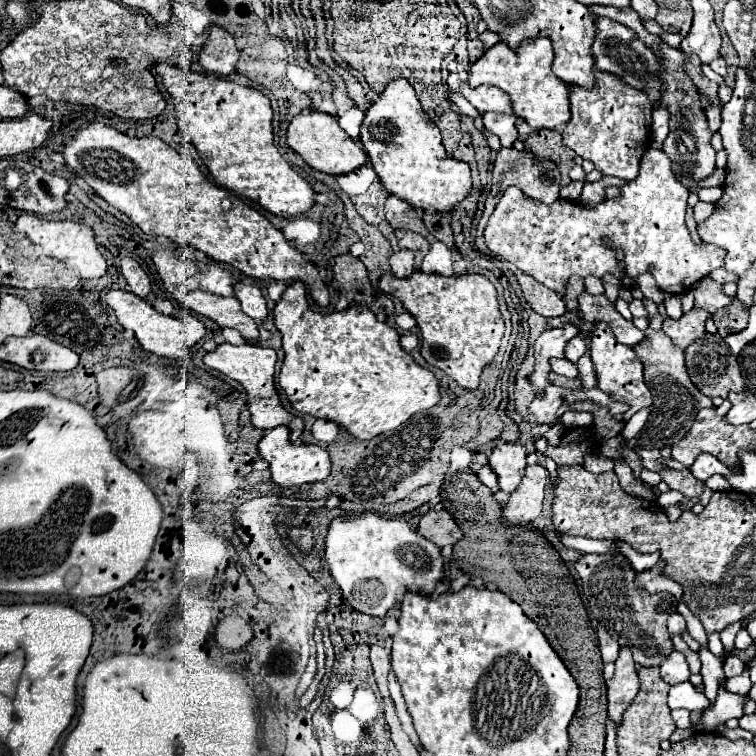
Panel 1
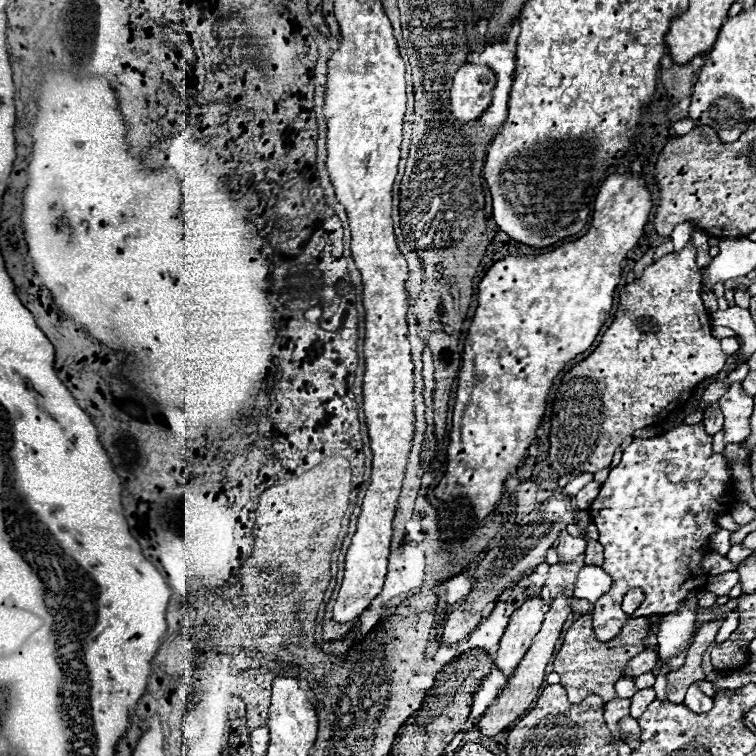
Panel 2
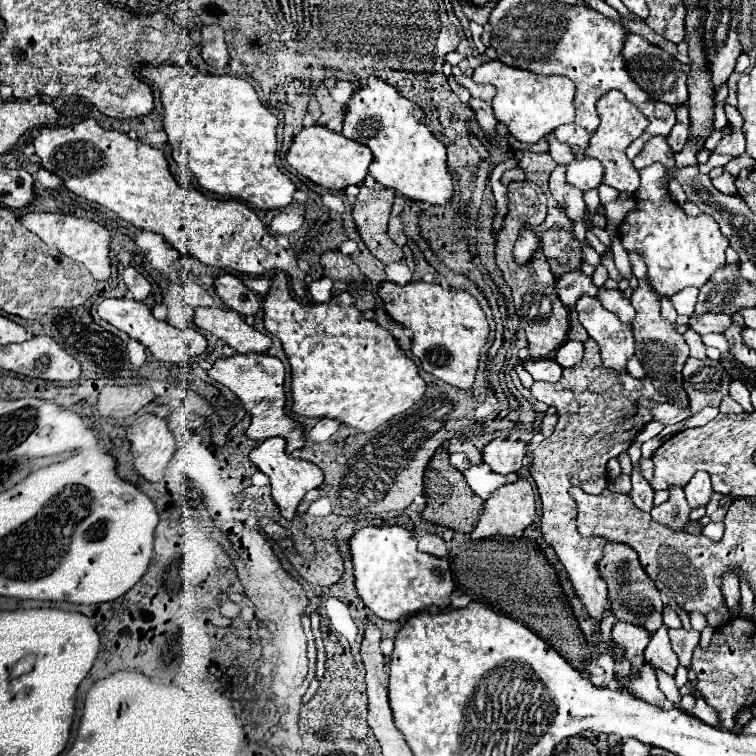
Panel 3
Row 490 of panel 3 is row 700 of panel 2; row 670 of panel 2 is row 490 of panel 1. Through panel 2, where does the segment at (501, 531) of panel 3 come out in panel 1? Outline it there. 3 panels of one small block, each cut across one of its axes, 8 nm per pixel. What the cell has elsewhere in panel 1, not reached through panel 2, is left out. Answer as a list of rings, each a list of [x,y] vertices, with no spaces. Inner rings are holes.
[[[540,464],[526,466],[526,474],[520,486],[510,494],[508,502],[502,506],[502,518],[506,524],[530,524],[542,512],[544,490],[548,482],[548,472]]]

